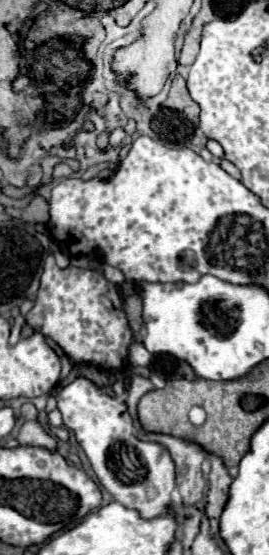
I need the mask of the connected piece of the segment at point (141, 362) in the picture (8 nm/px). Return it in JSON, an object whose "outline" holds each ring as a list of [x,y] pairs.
{"outline":[[[135,341],[131,343],[131,349],[129,349],[129,363],[133,366],[151,366],[153,362],[153,356],[141,341]]]}

